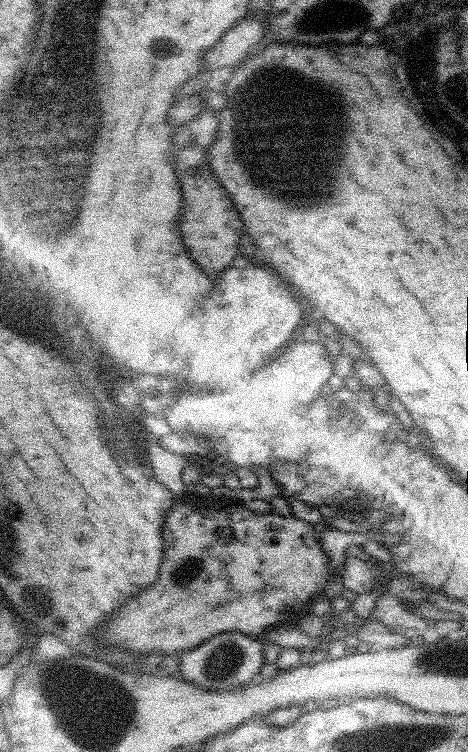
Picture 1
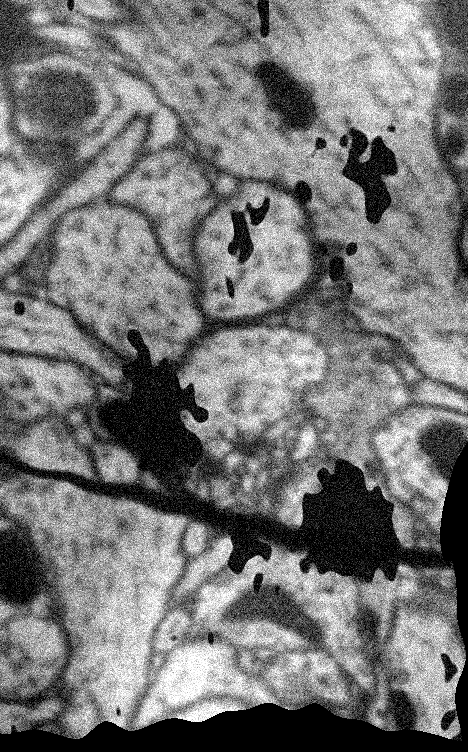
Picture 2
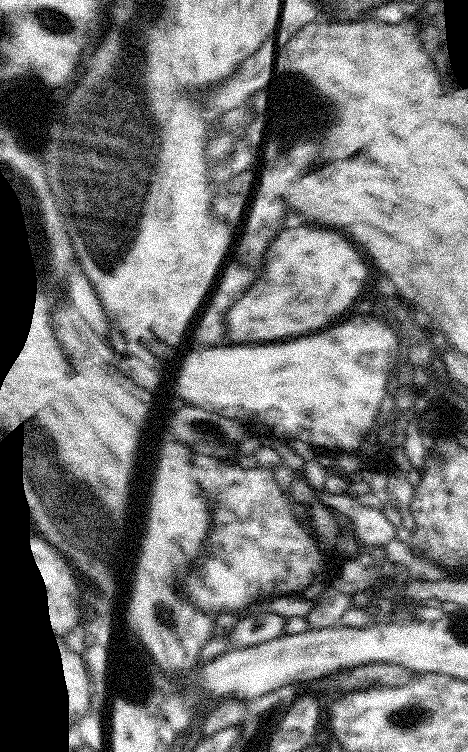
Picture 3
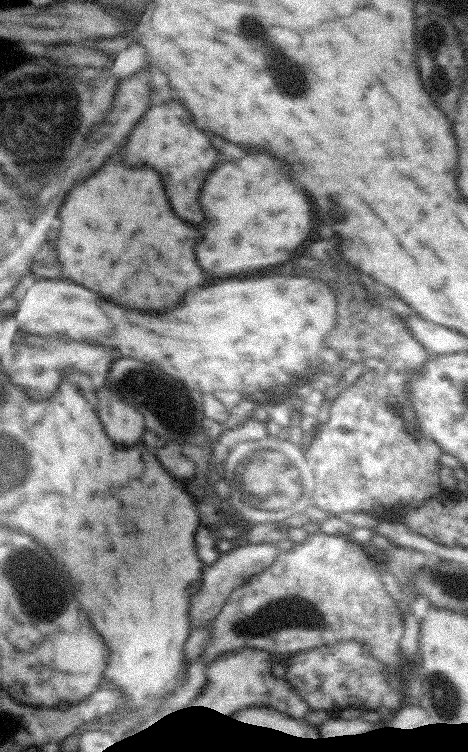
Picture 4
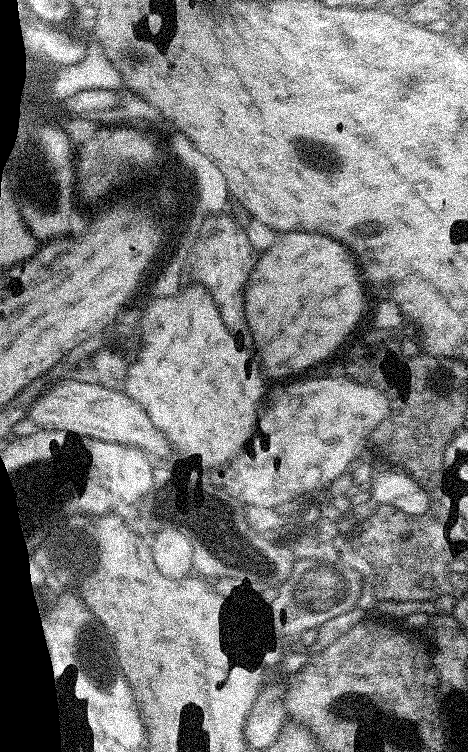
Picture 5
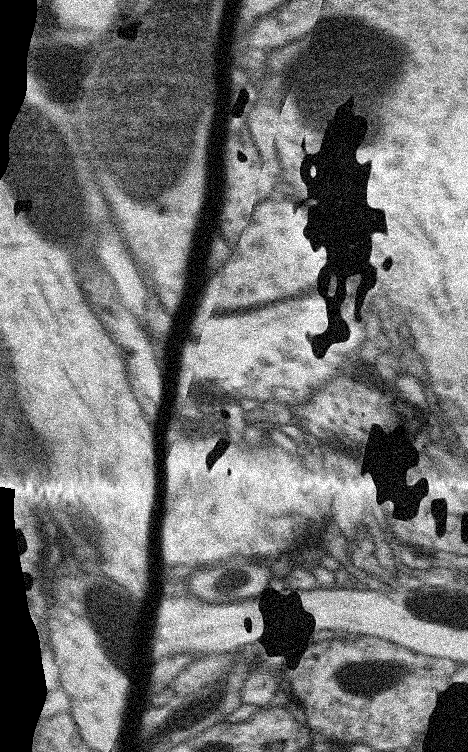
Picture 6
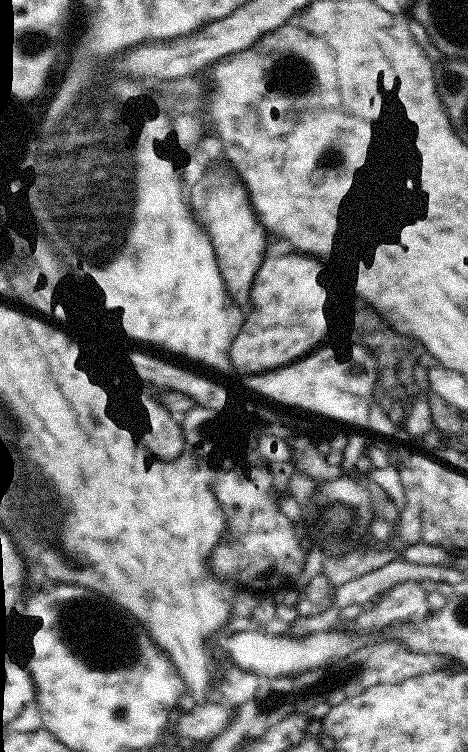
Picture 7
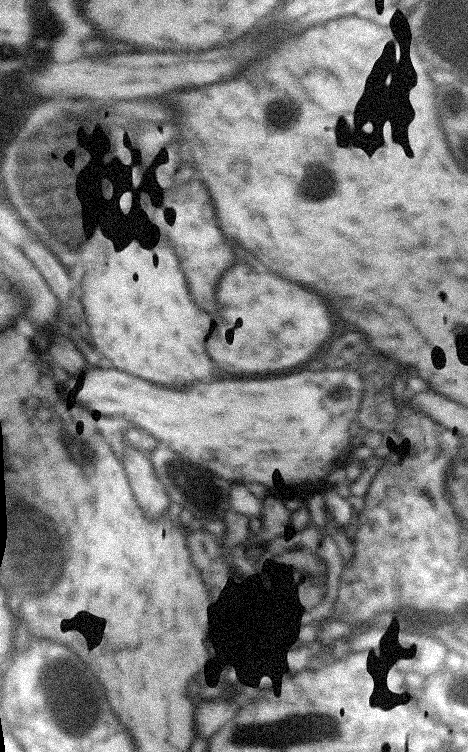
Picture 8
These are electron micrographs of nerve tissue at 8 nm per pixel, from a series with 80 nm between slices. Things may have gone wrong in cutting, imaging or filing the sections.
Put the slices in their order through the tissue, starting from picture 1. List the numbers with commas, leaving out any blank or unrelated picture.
1, 6, 3, 7, 8, 4, 2, 5

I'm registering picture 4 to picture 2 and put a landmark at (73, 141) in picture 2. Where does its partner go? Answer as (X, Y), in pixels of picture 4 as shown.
(56, 159)

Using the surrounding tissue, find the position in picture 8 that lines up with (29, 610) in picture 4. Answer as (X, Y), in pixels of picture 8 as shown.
(61, 721)

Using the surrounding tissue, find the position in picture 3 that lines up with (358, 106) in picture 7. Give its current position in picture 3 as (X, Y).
(353, 117)

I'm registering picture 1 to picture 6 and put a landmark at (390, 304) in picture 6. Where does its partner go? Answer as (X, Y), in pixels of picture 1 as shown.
(347, 342)

